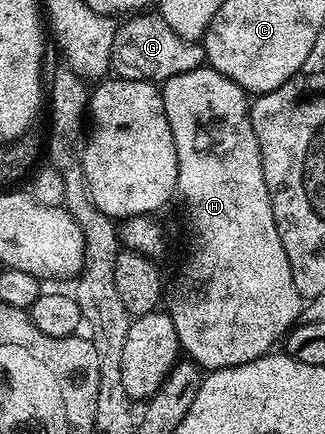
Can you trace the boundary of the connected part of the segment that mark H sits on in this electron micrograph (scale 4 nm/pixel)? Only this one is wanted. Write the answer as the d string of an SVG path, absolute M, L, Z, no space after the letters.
M202 66L189 70L188 73L177 74L162 81L161 91L165 102L165 114L169 118L169 126L173 130L173 142L177 146L177 186L178 199L183 199L183 208L187 211L187 220L191 223L191 253L187 256L187 269L175 289L170 289L166 301L166 311L173 318L173 330L177 330L179 347L185 353L186 359L198 364L200 369L214 370L217 368L232 368L245 362L253 362L257 358L268 355L275 343L282 341L287 333L295 327L303 315L305 301L299 295L293 282L293 270L289 266L289 258L285 254L285 246L281 246L281 234L277 234L277 222L273 218L273 206L269 198L269 190L265 186L265 174L261 166L261 150L257 146L257 134L253 134L251 114L249 111L249 96L237 82L225 78L217 69Z

